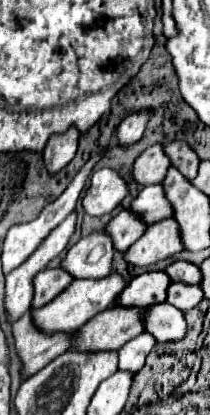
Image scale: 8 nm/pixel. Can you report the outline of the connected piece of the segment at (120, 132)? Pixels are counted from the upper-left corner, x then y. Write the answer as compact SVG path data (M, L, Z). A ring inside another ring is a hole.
M134 112L130 116L126 116L118 130L116 130L116 136L118 136L118 146L132 146L136 144L142 134L144 134L144 128L146 128L146 122L150 118L150 112Z

